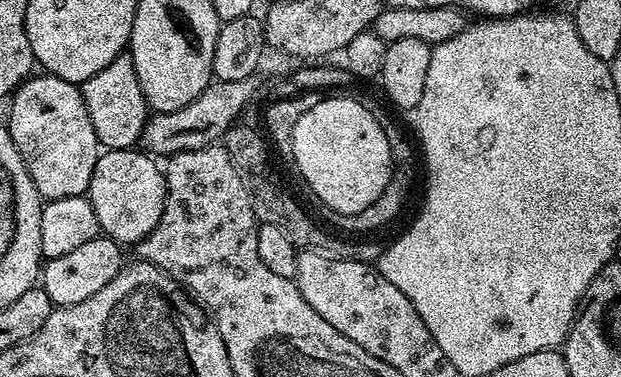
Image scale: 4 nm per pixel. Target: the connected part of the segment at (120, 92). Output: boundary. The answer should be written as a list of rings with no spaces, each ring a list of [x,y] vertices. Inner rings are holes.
[[[127,53],[115,57],[107,69],[99,69],[95,77],[80,84],[81,96],[87,105],[95,137],[102,148],[110,151],[128,151],[141,141],[147,118],[147,104],[143,89],[139,89],[139,77],[135,77],[133,58]]]

